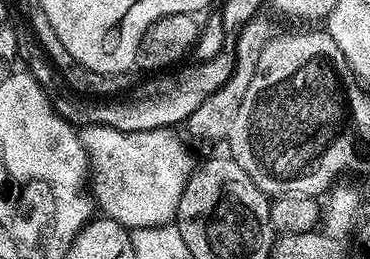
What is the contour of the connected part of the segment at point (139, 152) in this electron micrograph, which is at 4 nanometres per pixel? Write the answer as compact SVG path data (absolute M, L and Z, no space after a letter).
M87 124L81 130L82 145L86 148L86 155L90 159L93 176L100 180L92 185L92 193L96 205L105 216L111 217L116 223L126 226L133 231L147 229L157 225L171 224L178 216L178 204L180 195L186 186L186 180L190 178L192 164L186 149L182 146L180 138L174 134L173 128L136 131L125 133L114 130L108 125Z

